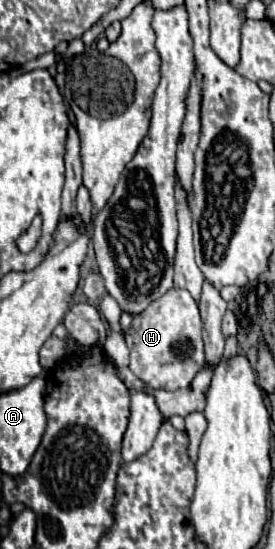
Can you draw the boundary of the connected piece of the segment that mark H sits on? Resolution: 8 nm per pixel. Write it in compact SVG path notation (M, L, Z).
M169 290L145 312L135 316L125 340L131 350L131 372L155 390L187 388L203 366L199 308L187 290Z

